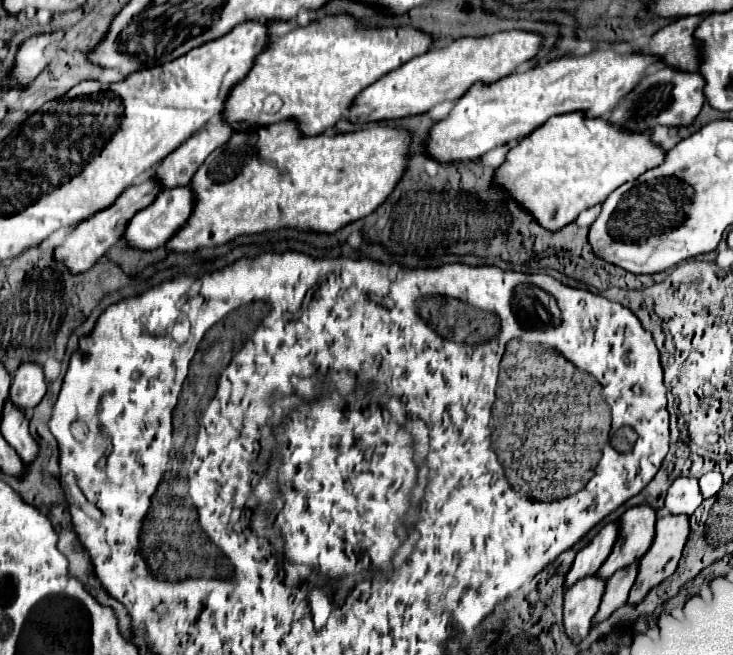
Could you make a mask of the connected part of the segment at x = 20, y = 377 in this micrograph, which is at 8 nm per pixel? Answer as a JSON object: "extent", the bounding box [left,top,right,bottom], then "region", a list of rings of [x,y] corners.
{"extent":[11,363,47,411],"region":[[[21,363],[21,367],[17,367],[15,375],[13,375],[13,383],[11,383],[11,401],[27,411],[33,409],[45,395],[47,391],[47,383],[43,377],[43,369],[37,363]]]}

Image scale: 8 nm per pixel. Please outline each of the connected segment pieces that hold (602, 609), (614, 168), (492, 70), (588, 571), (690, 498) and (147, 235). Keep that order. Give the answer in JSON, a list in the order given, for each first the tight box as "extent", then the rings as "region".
[{"extent":[593,563,637,625],"region":[[[633,563],[633,565],[629,565],[629,567],[621,569],[621,571],[617,571],[613,577],[607,579],[605,595],[601,599],[597,617],[593,617],[593,625],[603,623],[603,619],[609,619],[609,615],[613,611],[617,611],[617,607],[625,605],[629,589],[631,589],[635,577],[637,577],[637,563]]]},{"extent":[495,111,667,231],"region":[[[577,111],[551,117],[511,147],[495,177],[499,185],[509,189],[513,199],[533,213],[539,225],[557,231],[575,221],[581,211],[603,203],[623,183],[661,165],[665,155],[667,151],[651,141],[649,131],[631,133],[609,123],[609,119],[587,117],[583,111]]]},{"extent":[347,31,545,121],"region":[[[499,31],[487,37],[461,37],[441,49],[429,49],[427,53],[407,61],[397,71],[387,73],[377,83],[367,87],[347,113],[351,121],[383,121],[401,119],[407,115],[425,113],[445,99],[459,99],[477,81],[493,83],[505,75],[511,75],[519,65],[533,59],[545,37],[537,31]]]},{"extent":[565,523,617,589],"region":[[[607,523],[591,539],[591,543],[577,553],[577,557],[575,557],[569,573],[565,575],[565,589],[569,589],[579,579],[597,573],[597,569],[603,565],[603,561],[611,553],[611,547],[615,543],[615,537],[617,537],[617,523]]]},{"extent":[665,477,703,515],"region":[[[679,477],[667,491],[665,507],[673,515],[693,515],[693,511],[701,505],[703,497],[695,477]]]},{"extent":[123,183,195,249],"region":[[[191,183],[185,187],[173,187],[171,191],[161,191],[149,207],[141,209],[131,219],[123,237],[137,249],[155,249],[155,247],[167,243],[171,239],[171,235],[175,235],[187,223],[193,207],[195,207],[195,199],[193,199],[193,185]]]}]

